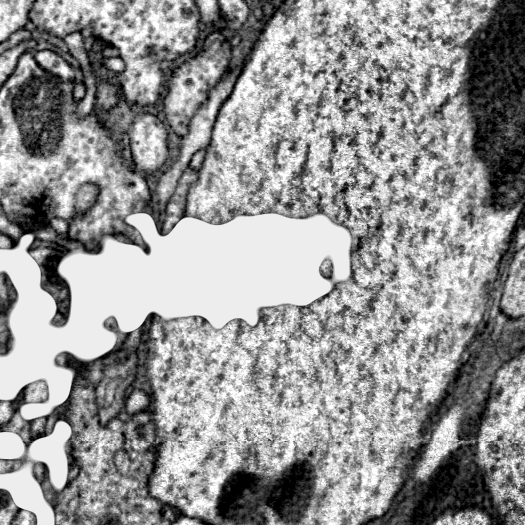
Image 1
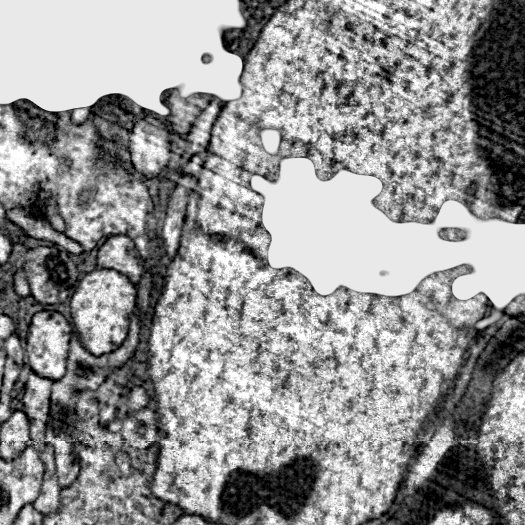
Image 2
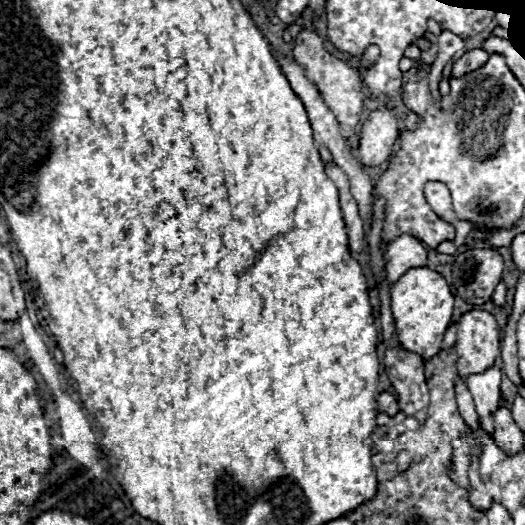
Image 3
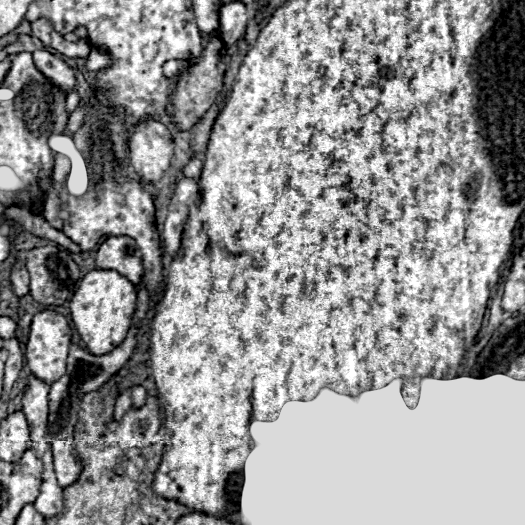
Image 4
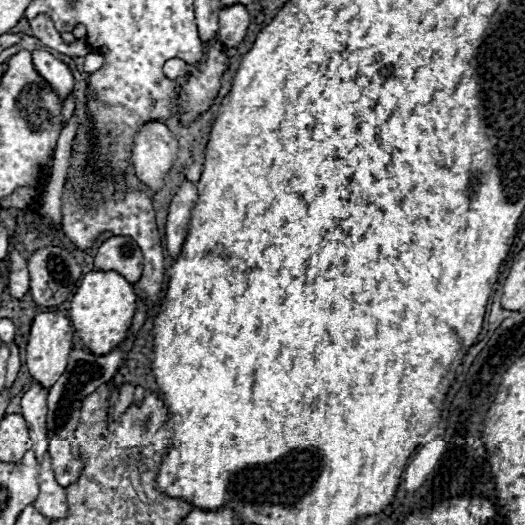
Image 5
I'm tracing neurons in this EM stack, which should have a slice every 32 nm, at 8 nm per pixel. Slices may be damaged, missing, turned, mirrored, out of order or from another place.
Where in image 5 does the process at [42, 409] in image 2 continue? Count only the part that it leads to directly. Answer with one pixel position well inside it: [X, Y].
[34, 405]

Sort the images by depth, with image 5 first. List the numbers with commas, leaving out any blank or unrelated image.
5, 4, 2, 1, 3

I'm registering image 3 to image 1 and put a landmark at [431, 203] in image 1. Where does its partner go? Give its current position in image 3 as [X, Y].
[93, 203]

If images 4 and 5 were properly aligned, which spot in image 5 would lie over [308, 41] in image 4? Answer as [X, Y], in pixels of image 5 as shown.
[308, 41]

